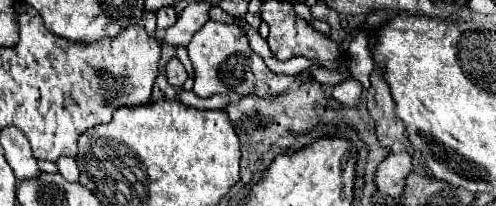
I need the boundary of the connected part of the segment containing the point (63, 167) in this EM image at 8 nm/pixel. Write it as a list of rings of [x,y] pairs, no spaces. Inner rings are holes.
[[[60,157],[60,159],[56,161],[56,165],[58,165],[60,173],[62,173],[68,181],[78,181],[80,171],[78,171],[78,165],[76,165],[76,161],[74,161],[72,157]]]

